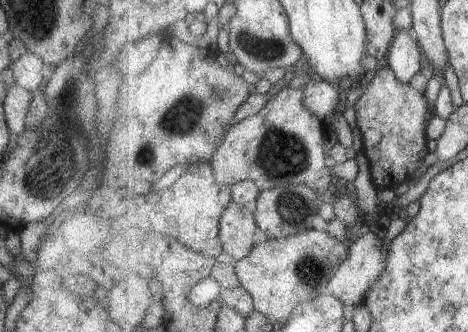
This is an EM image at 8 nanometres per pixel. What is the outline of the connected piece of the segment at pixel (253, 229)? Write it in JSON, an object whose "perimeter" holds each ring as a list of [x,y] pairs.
{"perimeter":[[[234,200],[222,216],[220,235],[226,252],[237,261],[251,255],[263,238],[254,208]]]}

